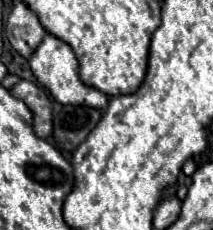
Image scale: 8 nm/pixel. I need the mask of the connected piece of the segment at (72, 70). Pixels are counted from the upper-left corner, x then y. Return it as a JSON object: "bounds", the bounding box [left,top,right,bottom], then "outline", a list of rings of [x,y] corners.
{"bounds":[28,33,108,109],"outline":[[[52,33],[44,35],[42,43],[36,47],[36,51],[28,59],[28,63],[30,63],[34,77],[50,91],[50,95],[58,103],[62,103],[62,105],[88,105],[88,107],[96,107],[96,109],[102,109],[108,105],[108,97],[102,91],[86,85],[80,79],[80,73],[78,73],[80,65],[78,65],[78,59],[76,59],[72,47],[68,43],[64,43],[62,39],[54,37]]]}

